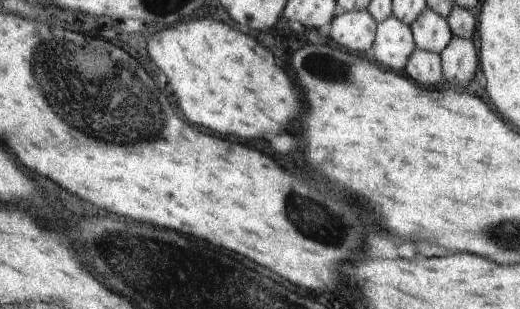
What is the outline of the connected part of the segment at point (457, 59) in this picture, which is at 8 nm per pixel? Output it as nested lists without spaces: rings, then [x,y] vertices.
[[[455,36],[441,55],[443,80],[447,81],[449,87],[457,85],[466,88],[467,81],[473,80],[477,69],[477,53],[473,43]]]

